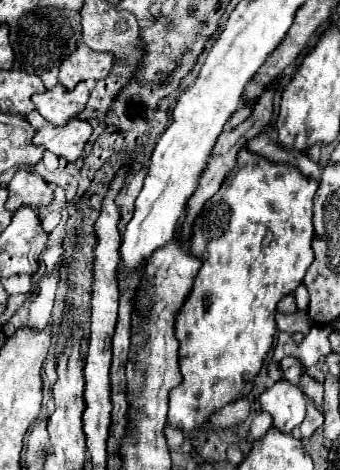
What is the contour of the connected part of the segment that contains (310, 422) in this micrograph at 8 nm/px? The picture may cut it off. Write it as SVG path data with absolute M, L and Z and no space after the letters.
M309 400L307 402L307 416L305 416L305 420L301 422L301 426L299 426L299 430L301 430L301 438L305 440L305 438L309 438L315 430L319 430L323 426L323 412Z

